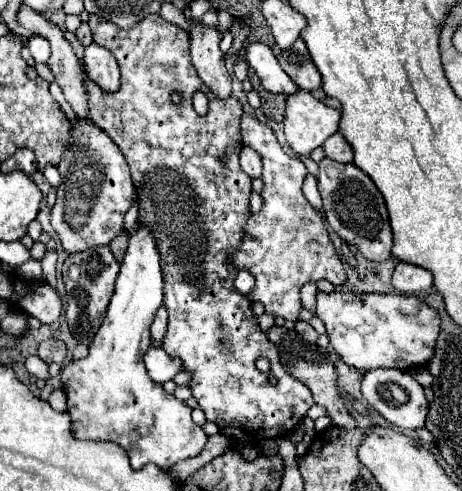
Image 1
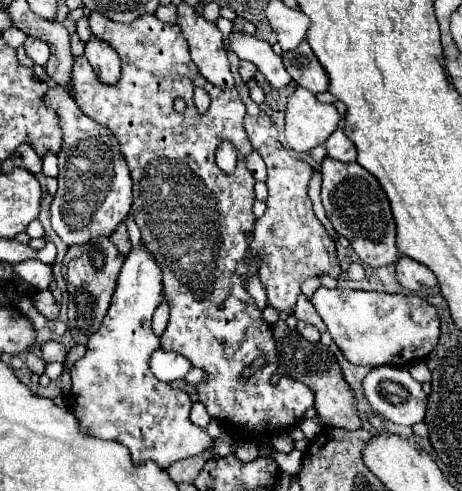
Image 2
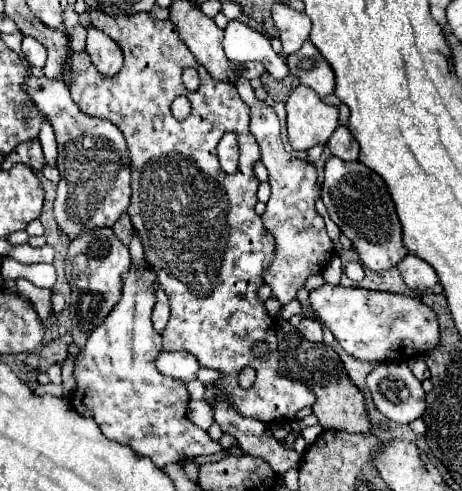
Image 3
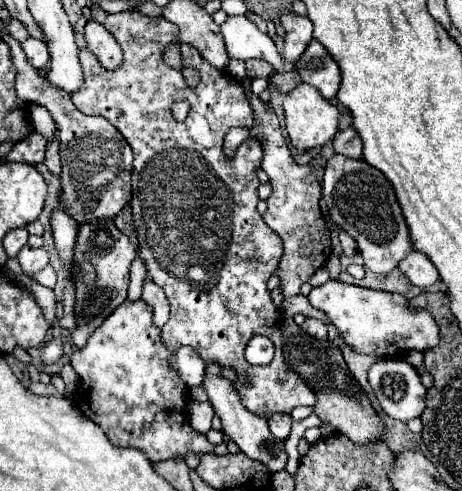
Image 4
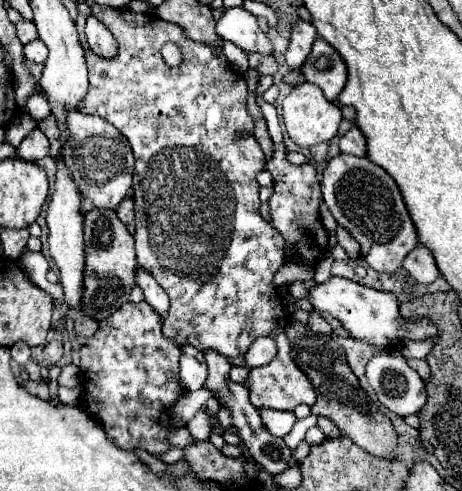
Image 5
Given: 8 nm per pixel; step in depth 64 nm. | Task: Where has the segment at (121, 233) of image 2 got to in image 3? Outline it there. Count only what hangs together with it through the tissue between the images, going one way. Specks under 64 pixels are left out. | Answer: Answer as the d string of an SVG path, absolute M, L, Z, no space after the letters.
M126 214L124 218L120 218L120 220L112 226L112 230L114 230L114 234L116 234L124 244L130 244L134 230L132 230L132 222L130 222L128 214Z

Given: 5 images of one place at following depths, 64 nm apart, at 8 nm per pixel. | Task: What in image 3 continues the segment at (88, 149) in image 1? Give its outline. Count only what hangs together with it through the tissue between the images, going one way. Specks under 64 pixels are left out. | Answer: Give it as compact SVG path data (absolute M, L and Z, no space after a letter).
M30 78L24 84L30 98L50 118L58 142L60 182L54 200L54 220L68 240L80 238L86 228L112 228L130 204L130 168L124 136L108 120L84 114L60 80Z

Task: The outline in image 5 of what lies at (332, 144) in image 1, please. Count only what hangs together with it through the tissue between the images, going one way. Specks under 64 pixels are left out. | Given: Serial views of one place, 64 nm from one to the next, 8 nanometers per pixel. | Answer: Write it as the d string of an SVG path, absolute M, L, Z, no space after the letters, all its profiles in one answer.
M352 126L344 136L340 136L338 146L340 146L340 152L344 152L344 154L354 154L354 156L366 154L366 140L358 126Z

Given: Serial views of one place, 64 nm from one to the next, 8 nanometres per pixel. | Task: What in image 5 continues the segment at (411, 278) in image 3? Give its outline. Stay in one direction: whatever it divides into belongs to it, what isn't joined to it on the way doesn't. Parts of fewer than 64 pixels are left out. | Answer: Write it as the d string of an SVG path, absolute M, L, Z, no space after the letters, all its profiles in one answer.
M418 246L416 250L412 250L412 252L404 258L402 266L404 266L404 270L406 270L418 284L432 284L432 282L440 276L432 252L428 252L428 248L424 248L424 246Z

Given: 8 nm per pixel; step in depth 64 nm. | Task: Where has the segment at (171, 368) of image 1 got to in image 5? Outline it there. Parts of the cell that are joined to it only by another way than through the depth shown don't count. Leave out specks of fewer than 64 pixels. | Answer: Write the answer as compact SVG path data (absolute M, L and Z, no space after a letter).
M184 344L180 352L182 352L180 354L180 378L186 390L200 390L208 376L204 354L198 348L192 348L188 344Z

